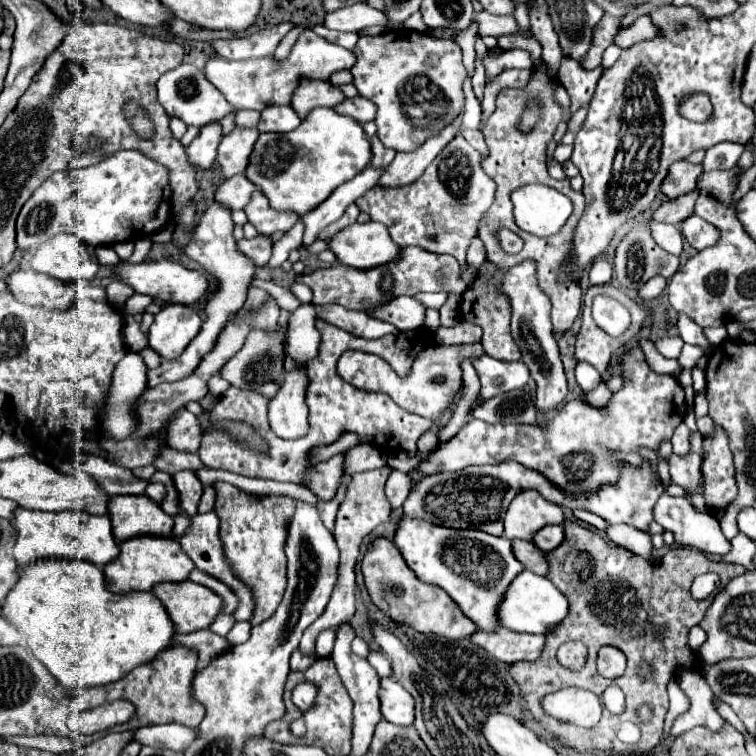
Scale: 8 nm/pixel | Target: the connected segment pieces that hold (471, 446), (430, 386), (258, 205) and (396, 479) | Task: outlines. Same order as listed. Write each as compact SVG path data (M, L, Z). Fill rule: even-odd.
M639 346L627 348L619 360L619 366L623 372L623 388L615 392L607 406L591 408L585 402L567 402L559 414L547 422L549 428L543 434L541 426L485 424L473 418L451 440L439 444L429 454L423 454L423 460L415 472L431 476L439 472L455 472L473 464L497 464L513 460L537 470L553 486L575 496L589 494L607 482L615 484L619 480L621 466L617 454L639 452L639 448L657 452L659 442L671 440L675 428L683 422L687 412L685 394L677 378L671 374L653 372ZM579 456L581 460L591 460L589 466L579 462Z
M473 342L473 344L461 344L461 346L445 346L445 344L435 344L425 348L413 362L413 374L409 378L400 378L391 368L391 364L387 360L383 360L381 356L369 354L369 352L361 352L357 350L346 351L337 364L337 372L343 380L347 380L349 384L353 384L355 388L363 390L363 392L381 392L389 395L395 404L398 404L417 416L429 418L429 420L439 420L445 410L453 404L453 398L457 394L457 390L463 384L463 370L461 370L461 360L469 358L481 358L485 354L481 342ZM437 376L445 378L445 384L437 384L433 382Z
M255 190L251 196L251 202L243 208L247 214L247 220L257 228L259 234L275 234L275 232L287 232L297 222L297 214L293 212L277 212L269 206L269 200L261 190Z
M397 470L397 472L393 472L389 476L387 486L385 486L385 494L387 494L387 500L391 502L393 510L397 510L397 508L403 506L409 490L411 490L411 480L409 480L409 476L405 472Z

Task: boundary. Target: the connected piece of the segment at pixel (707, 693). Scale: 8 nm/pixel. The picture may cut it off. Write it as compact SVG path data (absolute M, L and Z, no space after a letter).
M682 672L676 678L676 682L691 700L691 706L685 714L677 716L677 720L673 722L673 728L671 728L673 736L685 730L691 730L695 726L705 726L709 730L721 730L725 726L725 720L717 714L712 704L712 690L699 673Z

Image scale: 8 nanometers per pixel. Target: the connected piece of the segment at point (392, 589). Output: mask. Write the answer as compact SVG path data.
M383 536L375 538L367 546L361 570L363 570L365 586L369 590L369 596L371 596L373 604L385 616L389 616L393 622L407 624L407 626L415 628L417 632L423 632L423 634L425 632L441 634L441 636L453 638L453 640L469 638L469 634L473 634L473 630L477 628L459 610L459 606L449 598L449 594L445 590L441 590L437 586L431 586L431 584L425 584L425 582L415 578L413 570L407 566L401 552L397 550L397 546L391 540L387 540Z

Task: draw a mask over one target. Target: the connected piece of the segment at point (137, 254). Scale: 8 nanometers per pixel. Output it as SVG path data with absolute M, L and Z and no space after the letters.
M141 238L141 240L135 241L134 252L126 262L130 264L143 262L149 253L152 244L150 238Z

